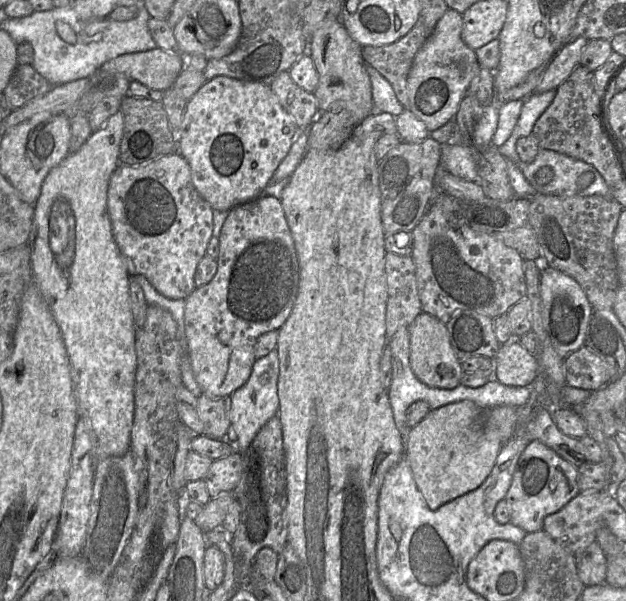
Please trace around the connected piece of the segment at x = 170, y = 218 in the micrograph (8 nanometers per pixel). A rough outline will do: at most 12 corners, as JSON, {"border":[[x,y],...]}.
{"border":[[173,152],[119,164],[107,209],[130,277],[186,299],[213,208]]}

